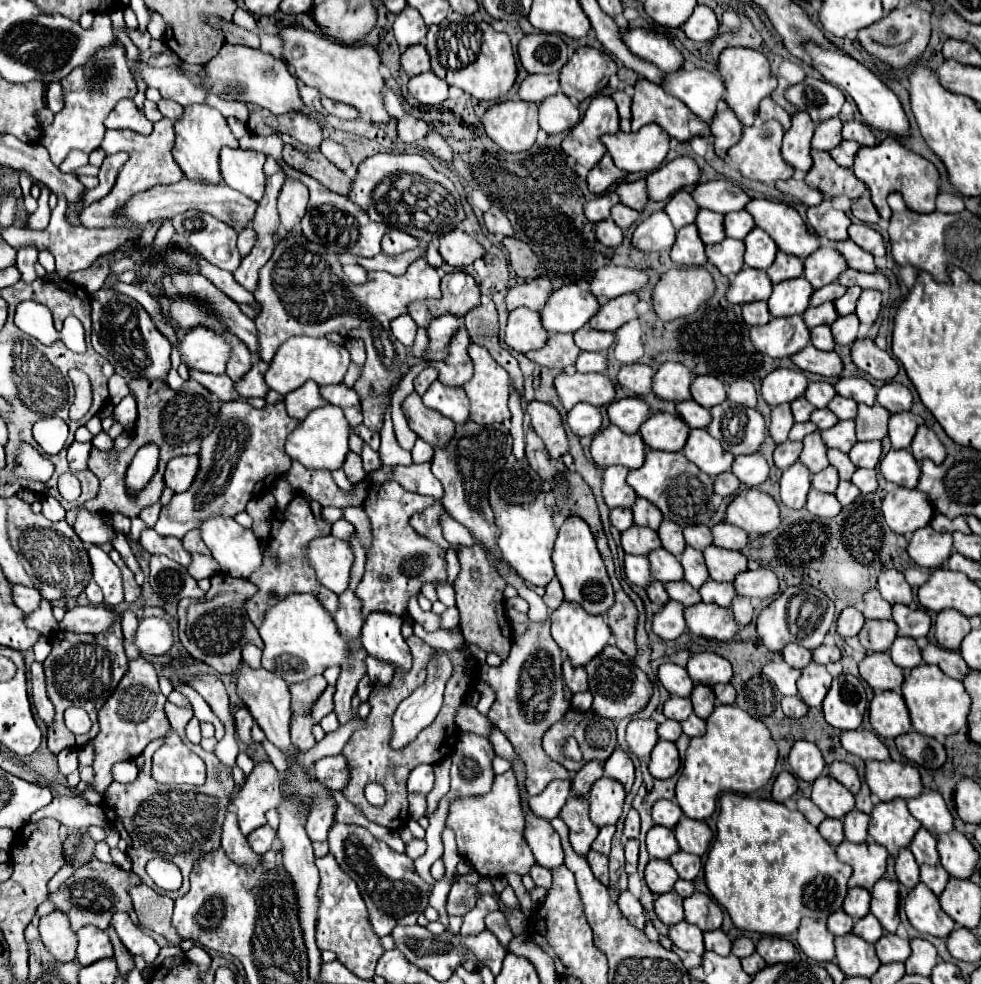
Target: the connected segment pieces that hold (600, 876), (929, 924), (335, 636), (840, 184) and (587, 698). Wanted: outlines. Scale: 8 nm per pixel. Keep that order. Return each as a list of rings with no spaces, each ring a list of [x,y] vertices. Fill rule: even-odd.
[[[591,850],[591,854],[587,856],[587,862],[589,862],[589,866],[591,866],[591,870],[593,870],[595,878],[597,878],[597,880],[599,880],[601,884],[609,886],[609,870],[607,870],[607,856],[603,856],[603,854],[597,854],[597,852],[593,852],[593,850]]]
[[[923,882],[909,890],[905,898],[905,914],[913,928],[923,934],[947,938],[955,928],[955,922],[941,910],[937,896],[927,886],[923,886]]]
[[[287,594],[269,606],[263,614],[259,636],[265,644],[261,662],[263,668],[277,674],[287,684],[323,674],[329,666],[341,666],[347,648],[329,612],[311,594]]]
[[[811,150],[813,168],[807,172],[805,182],[817,188],[825,196],[847,196],[851,200],[861,198],[867,192],[867,186],[847,168],[839,166],[829,152]]]
[[[581,692],[571,698],[571,706],[579,712],[587,712],[591,708],[591,702],[593,702],[593,696],[589,692]]]

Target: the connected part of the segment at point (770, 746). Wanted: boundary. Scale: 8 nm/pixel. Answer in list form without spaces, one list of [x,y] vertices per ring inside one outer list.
[[[715,706],[713,714],[707,718],[707,732],[701,738],[691,738],[685,752],[683,772],[677,780],[677,802],[693,820],[705,820],[715,812],[717,796],[721,792],[751,794],[765,786],[773,776],[777,762],[777,744],[763,722],[751,718],[739,706]]]

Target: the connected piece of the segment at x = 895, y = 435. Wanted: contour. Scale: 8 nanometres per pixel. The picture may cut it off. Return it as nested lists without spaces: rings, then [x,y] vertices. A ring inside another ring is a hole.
[[[897,412],[889,418],[889,438],[893,448],[909,448],[917,426],[923,424],[923,418],[913,412]]]

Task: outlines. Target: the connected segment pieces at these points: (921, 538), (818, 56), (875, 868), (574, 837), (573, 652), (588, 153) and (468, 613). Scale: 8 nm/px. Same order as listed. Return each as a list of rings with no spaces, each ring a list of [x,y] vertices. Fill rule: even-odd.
[[[925,526],[925,528],[913,532],[907,552],[919,566],[935,570],[951,556],[953,540],[951,540],[949,532],[939,534],[935,530],[931,530],[931,526]]]
[[[805,42],[803,44],[805,52],[811,56],[813,60],[813,68],[833,86],[845,90],[857,104],[863,120],[871,126],[871,128],[877,128],[877,130],[885,130],[897,138],[901,136],[907,136],[909,134],[909,122],[905,118],[905,112],[901,108],[901,102],[899,98],[871,72],[867,70],[863,64],[859,64],[857,60],[853,60],[851,56],[847,54],[841,54],[837,50],[827,50],[827,48],[821,48],[819,44],[815,42]]]
[[[843,840],[837,846],[837,856],[841,862],[853,868],[853,874],[849,878],[849,888],[861,886],[865,890],[871,890],[875,882],[885,874],[889,854],[887,850],[883,850],[883,846],[875,842],[853,844]]]
[[[569,798],[561,810],[563,822],[569,826],[569,840],[579,856],[587,856],[599,828],[589,820],[589,804],[585,798]]]
[[[563,602],[551,614],[551,636],[573,666],[585,666],[607,646],[611,630],[603,616],[591,616],[579,604]]]
[[[593,96],[583,120],[563,138],[561,148],[573,156],[581,166],[591,170],[601,156],[605,146],[601,144],[601,134],[615,134],[619,130],[619,114],[611,96]]]
[[[455,546],[455,550],[457,550],[459,564],[461,564],[461,572],[453,584],[455,594],[461,596],[461,604],[457,604],[459,618],[461,618],[459,620],[461,634],[467,642],[477,644],[485,652],[495,652],[505,660],[511,648],[511,624],[503,612],[505,580],[497,574],[497,570],[491,566],[491,562],[487,560],[485,552],[479,546],[471,546],[471,548]],[[471,570],[479,570],[479,580],[473,578]]]

